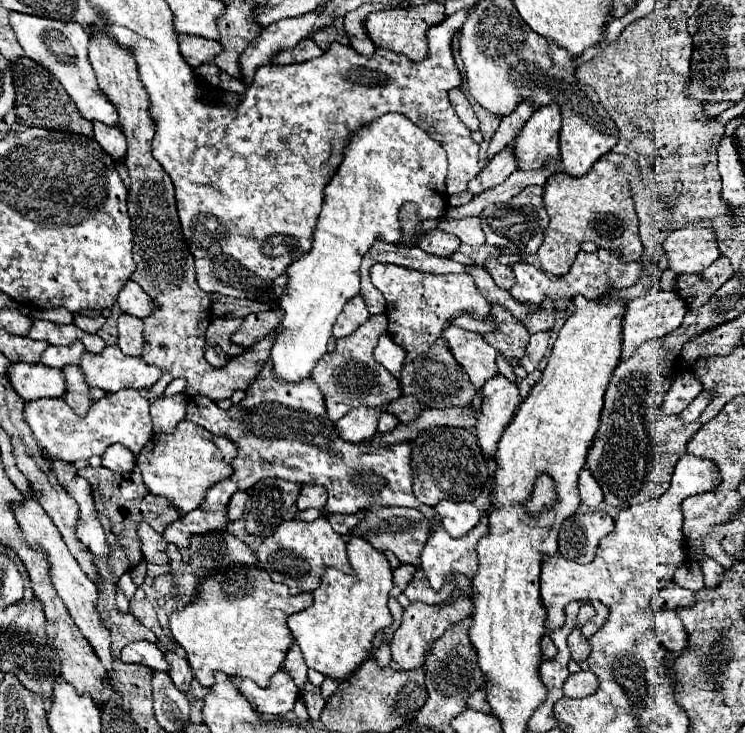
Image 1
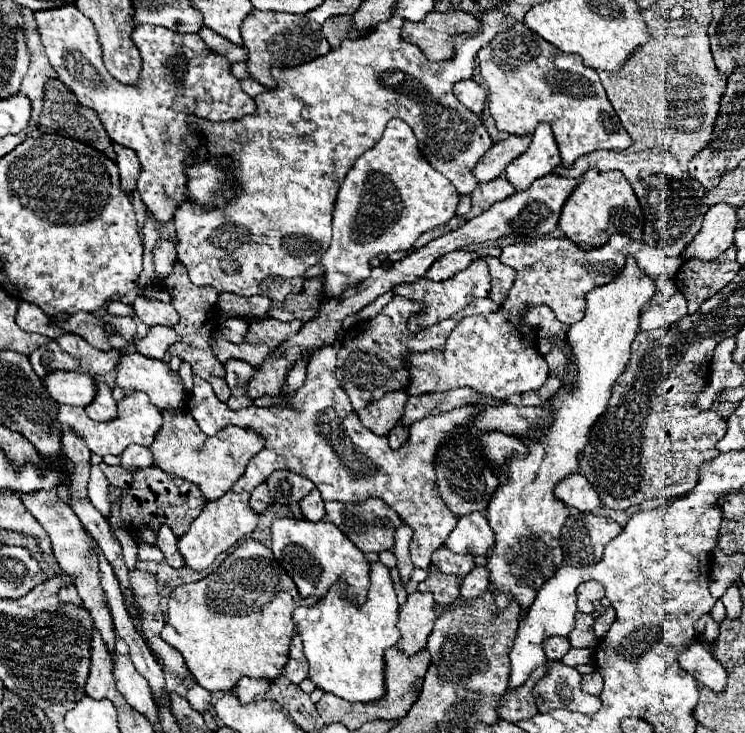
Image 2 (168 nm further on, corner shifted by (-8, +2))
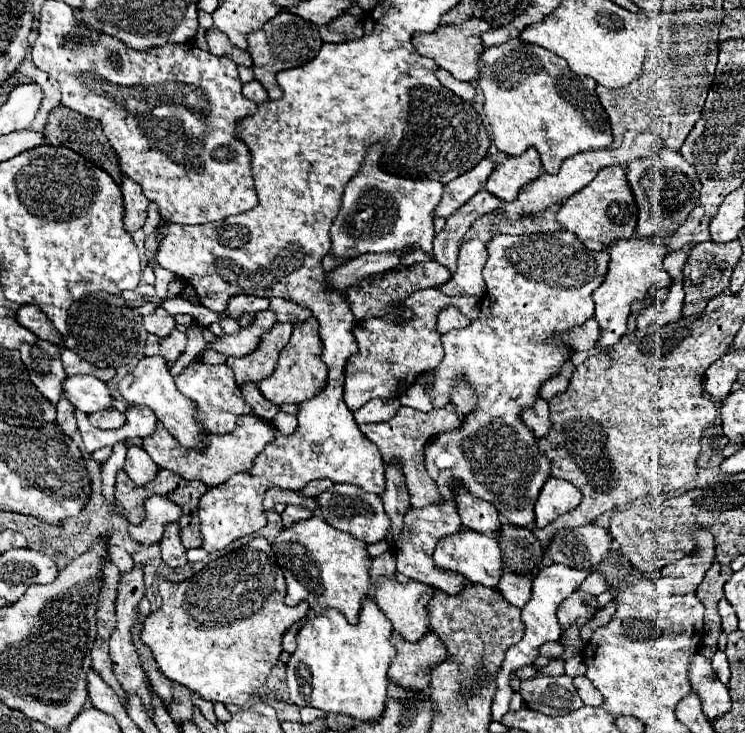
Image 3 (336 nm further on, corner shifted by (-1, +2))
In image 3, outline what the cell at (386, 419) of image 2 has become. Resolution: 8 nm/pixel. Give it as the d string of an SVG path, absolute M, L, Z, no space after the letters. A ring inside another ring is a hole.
M398 397L396 399L374 399L374 401L368 401L364 407L360 407L358 411L354 411L354 421L358 425L382 423L382 421L392 419L398 407L400 407Z

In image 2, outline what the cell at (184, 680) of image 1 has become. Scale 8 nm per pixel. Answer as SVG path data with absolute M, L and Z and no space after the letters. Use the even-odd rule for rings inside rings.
M197 683L193 685L193 689L187 691L187 701L191 703L191 707L197 711L197 713L205 713L209 707L211 707L211 695L207 689L201 689Z

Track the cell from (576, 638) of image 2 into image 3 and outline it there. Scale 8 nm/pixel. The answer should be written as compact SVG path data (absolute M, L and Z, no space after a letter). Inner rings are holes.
M574 591L558 609L558 621L562 627L562 633L566 633L578 619L584 617L592 617L596 613L596 599L588 597L588 595L580 595L578 591Z

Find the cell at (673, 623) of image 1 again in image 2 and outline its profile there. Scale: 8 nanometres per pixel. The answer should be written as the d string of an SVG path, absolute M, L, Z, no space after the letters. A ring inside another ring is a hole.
M693 641L681 655L679 655L679 663L681 667L693 675L699 685L721 693L727 687L727 671L723 669L723 665L719 665L719 661L713 657L713 653L709 653L705 649L703 643Z

